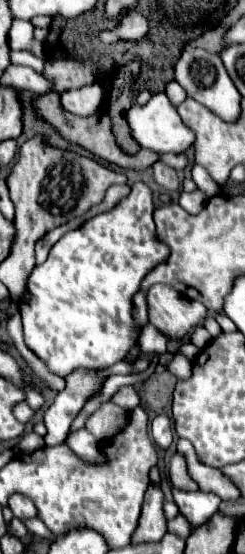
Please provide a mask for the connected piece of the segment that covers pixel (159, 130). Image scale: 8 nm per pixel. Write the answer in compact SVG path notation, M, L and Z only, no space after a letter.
M157 92L151 96L151 100L145 106L133 104L133 108L127 112L127 122L131 126L131 136L141 144L141 148L149 148L155 152L183 152L193 146L195 132L181 120L177 108L167 98L165 92Z

